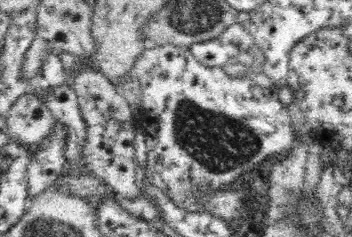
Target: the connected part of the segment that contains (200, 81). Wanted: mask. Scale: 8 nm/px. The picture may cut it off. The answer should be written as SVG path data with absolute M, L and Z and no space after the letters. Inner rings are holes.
M169 43L150 44L137 58L133 67L134 75L141 83L142 108L146 110L148 116L148 126L146 126L147 159L145 165L145 174L152 185L162 190L168 198L176 203L176 206L190 212L198 213L197 197L200 197L205 191L216 191L225 188L227 185L236 183L242 174L253 172L261 163L272 156L286 154L295 147L296 135L293 129L293 114L290 107L280 102L276 92L273 89L260 88L249 76L242 78L230 78L224 73L221 67L210 67L201 64L192 54L188 47L178 47Z

